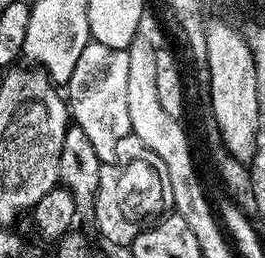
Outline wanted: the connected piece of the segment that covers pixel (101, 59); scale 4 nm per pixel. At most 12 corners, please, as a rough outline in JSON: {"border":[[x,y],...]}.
{"border":[[88,42],[66,84],[100,163],[132,133],[127,50]]}

